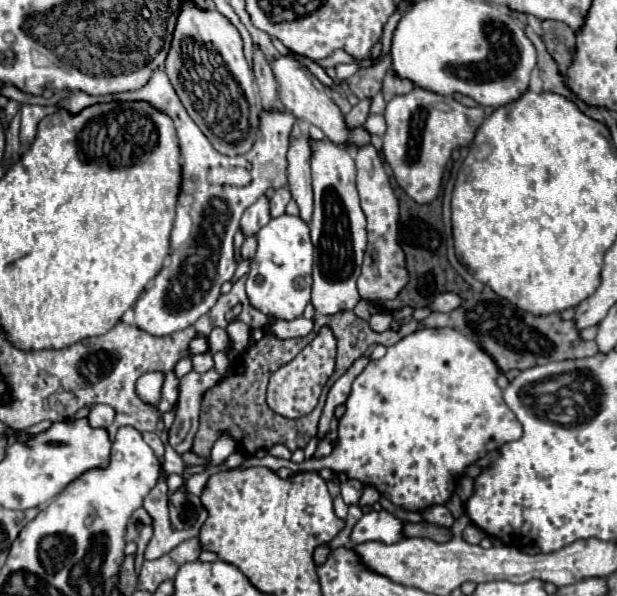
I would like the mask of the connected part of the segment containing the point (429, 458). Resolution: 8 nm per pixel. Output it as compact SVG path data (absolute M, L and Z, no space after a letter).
M424 328L412 332L390 346L384 358L370 360L364 372L354 380L350 398L346 400L346 414L338 420L338 442L330 456L296 464L268 454L262 460L250 458L239 467L268 466L278 470L286 466L292 472L318 472L322 468L330 468L334 472L346 472L348 478L356 478L366 486L376 486L388 500L408 510L424 510L430 504L444 504L454 490L456 478L468 464L476 462L492 446L500 448L504 442L518 440L518 436L522 436L522 426L502 400L496 376L498 366L494 360L490 360L478 344L462 336L458 330Z

